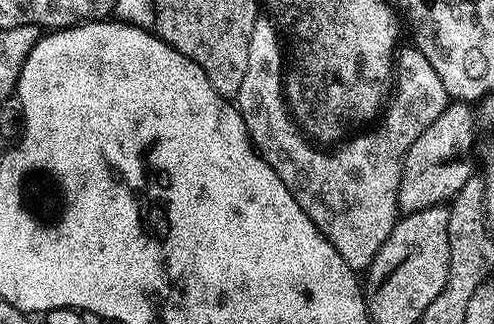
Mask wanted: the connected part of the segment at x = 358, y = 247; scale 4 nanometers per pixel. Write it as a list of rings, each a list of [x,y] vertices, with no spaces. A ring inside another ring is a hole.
[[[259,18],[255,26],[251,26],[251,43],[247,45],[247,71],[243,74],[243,82],[235,98],[237,113],[243,118],[253,147],[265,159],[267,166],[271,166],[271,170],[283,178],[283,186],[291,190],[295,202],[299,202],[307,218],[315,222],[327,242],[339,250],[339,258],[343,258],[343,262],[355,270],[367,270],[398,222],[397,195],[407,150],[411,150],[415,138],[419,138],[419,134],[423,134],[423,130],[427,130],[427,126],[431,126],[431,122],[443,114],[445,107],[451,103],[451,97],[447,90],[443,90],[443,81],[439,79],[439,74],[435,74],[435,66],[423,58],[419,49],[415,46],[402,47],[395,57],[393,91],[383,109],[383,115],[373,126],[377,128],[370,127],[338,143],[332,151],[326,150],[301,131],[289,111],[281,68],[281,40],[277,37],[279,28],[272,19],[269,20]]]

